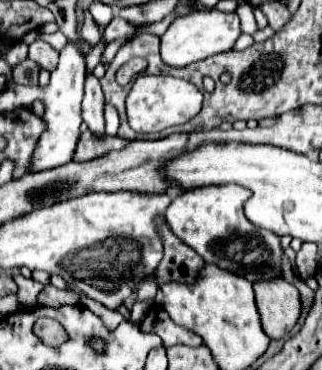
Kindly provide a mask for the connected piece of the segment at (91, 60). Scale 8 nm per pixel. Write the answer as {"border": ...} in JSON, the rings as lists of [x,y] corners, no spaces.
{"border":[[[99,26],[98,29],[101,33],[101,41],[92,48],[92,51],[86,56],[86,66],[89,73],[93,74],[95,67],[100,63],[101,55],[105,49],[105,41],[103,38],[103,34],[106,27]]]}

